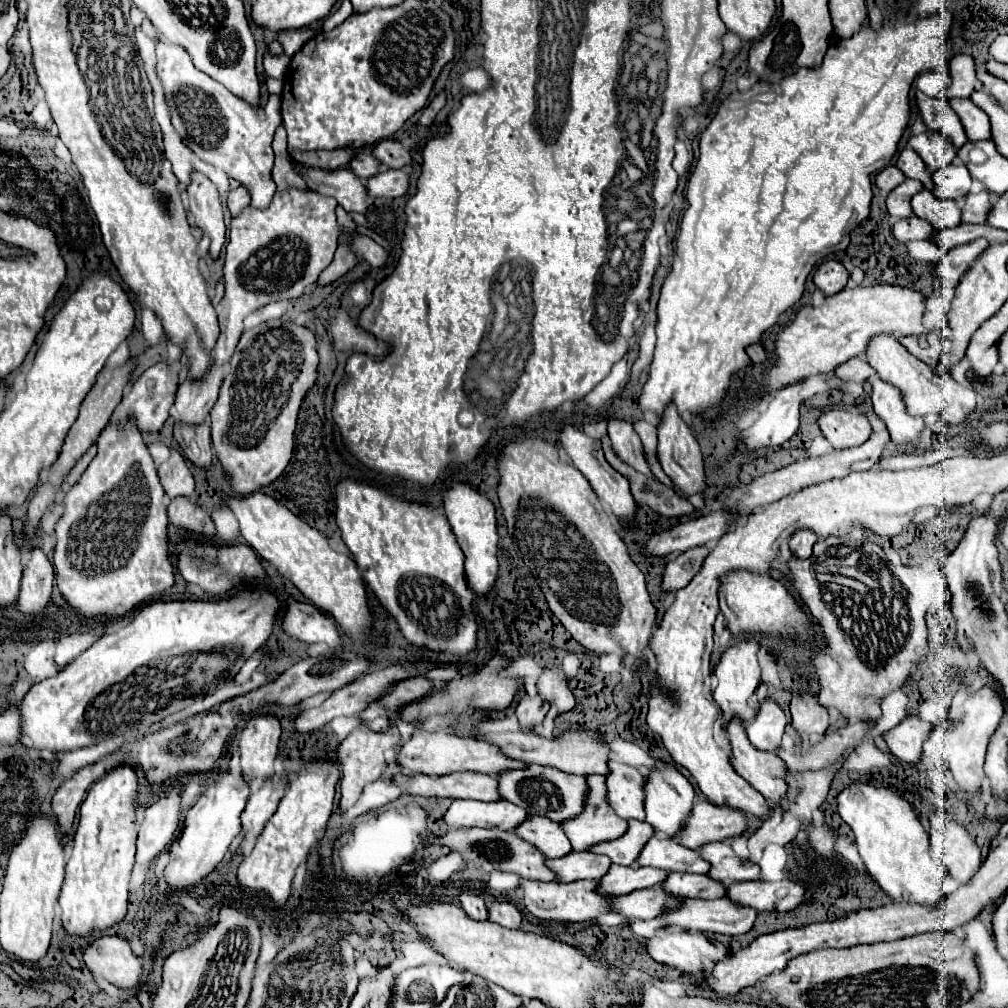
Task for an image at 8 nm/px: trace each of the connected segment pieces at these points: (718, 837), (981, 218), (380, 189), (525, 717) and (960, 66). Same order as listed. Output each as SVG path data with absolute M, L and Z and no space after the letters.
M709 801L695 805L693 815L689 815L689 823L685 827L685 835L677 839L677 843L699 849L713 841L731 841L747 831L747 817L743 811L735 811L731 807L717 807Z
M987 191L969 193L963 205L963 223L987 223L991 211L991 197Z
M387 169L367 181L371 197L403 197L409 189L409 175L405 171Z
M523 695L519 699L519 705L517 705L517 717L519 717L519 723L525 727L525 729L531 729L533 725L539 725L545 717L545 713L549 711L549 703L545 703L539 695L535 697L529 697L529 695Z
M955 55L949 63L949 77L951 83L943 91L945 99L953 97L969 97L973 91L983 89L983 83L975 77L973 59L969 55Z

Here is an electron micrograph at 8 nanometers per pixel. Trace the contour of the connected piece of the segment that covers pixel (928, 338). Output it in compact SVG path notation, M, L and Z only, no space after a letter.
M935 333L929 335L921 335L921 337L901 337L899 339L903 347L909 349L911 355L915 355L917 359L921 359L923 363L927 363L929 367L937 367L939 363L939 355L941 355L941 337Z

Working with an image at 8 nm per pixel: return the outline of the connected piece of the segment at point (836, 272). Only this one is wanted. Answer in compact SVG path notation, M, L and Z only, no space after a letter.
M825 261L819 265L819 269L813 273L813 283L817 289L821 289L825 295L835 295L845 289L845 283L849 279L847 269L837 261Z

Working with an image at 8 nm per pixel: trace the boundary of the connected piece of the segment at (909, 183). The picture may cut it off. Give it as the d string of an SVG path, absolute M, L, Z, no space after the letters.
M905 179L905 181L901 183L901 187L893 189L893 193L889 193L889 197L887 197L887 211L889 211L891 223L913 215L911 197L913 197L915 193L919 193L921 189L923 189L921 183L917 183L915 179Z

